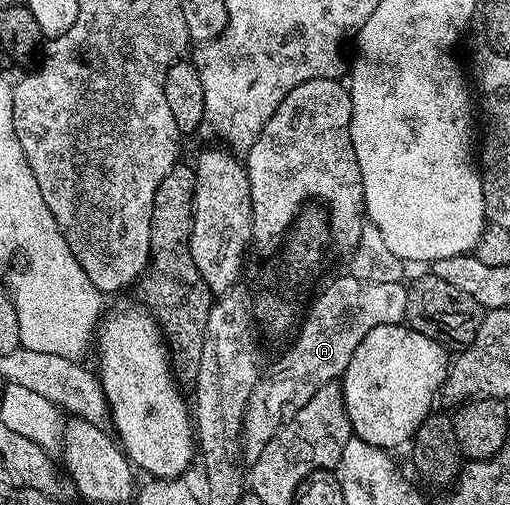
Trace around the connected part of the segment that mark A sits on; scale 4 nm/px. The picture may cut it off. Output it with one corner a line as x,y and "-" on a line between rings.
344,275
336,281
329,282
324,287
323,294
312,305
310,302
297,330
299,338
292,343
291,350
284,357
279,357
272,363
268,373
266,370
260,376
259,382
253,387
253,395
249,395
241,438
241,457
248,466
257,463
257,455
265,451
265,443
269,443
273,435
277,435
277,431
291,414
305,407
305,403
309,403
309,399
313,399
313,395
317,395
321,387
338,382
342,378
343,372
349,367
349,359
353,359
353,351
357,351
357,343
361,343
361,339
365,339
365,335
373,331
373,327
404,324
407,315
407,290
408,286
403,281
369,283

